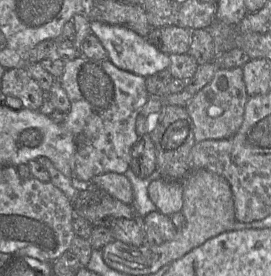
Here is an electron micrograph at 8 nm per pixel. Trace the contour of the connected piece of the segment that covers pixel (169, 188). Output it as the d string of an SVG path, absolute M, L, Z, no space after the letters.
M163 177L153 180L148 186L148 196L159 212L171 216L182 210L182 181L169 180Z

